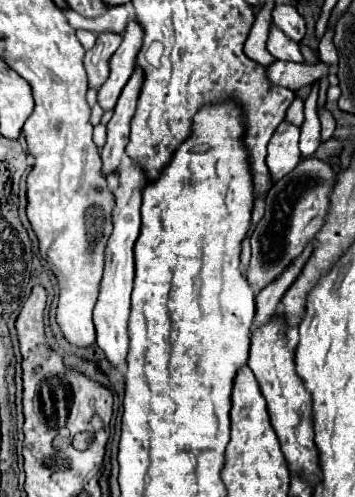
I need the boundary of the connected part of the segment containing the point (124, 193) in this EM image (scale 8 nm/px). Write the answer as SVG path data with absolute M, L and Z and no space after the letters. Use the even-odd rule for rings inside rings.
M127 159L119 167L119 185L113 191L115 195L115 207L113 207L113 233L107 241L105 249L105 269L101 279L101 289L97 297L97 305L93 309L93 323L97 331L97 345L105 351L107 359L115 367L125 367L125 357L129 351L129 333L127 333L127 321L129 321L129 299L133 289L133 277L135 277L135 263L133 263L133 245L139 237L141 227L141 191L149 181L145 181L145 173L141 173L141 167Z

